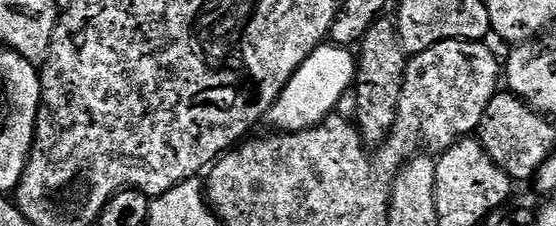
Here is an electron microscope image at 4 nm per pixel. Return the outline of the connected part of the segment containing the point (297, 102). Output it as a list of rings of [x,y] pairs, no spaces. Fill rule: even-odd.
[[[323,43],[310,53],[285,85],[284,91],[267,113],[267,122],[270,121],[279,132],[298,132],[314,128],[331,116],[340,97],[351,90],[356,80],[355,54],[345,46]]]

